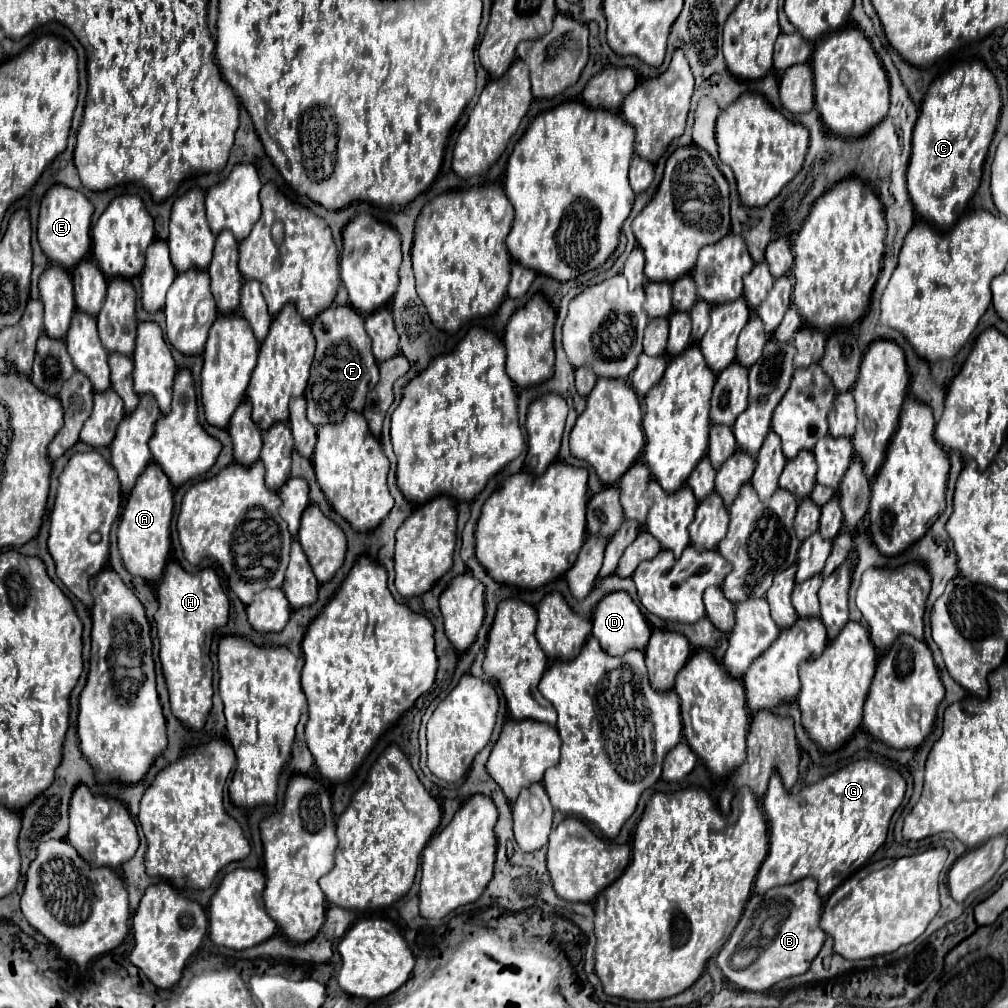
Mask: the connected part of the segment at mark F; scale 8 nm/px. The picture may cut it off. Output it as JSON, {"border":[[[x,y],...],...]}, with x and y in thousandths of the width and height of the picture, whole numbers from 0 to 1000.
{"border":[[[331,302],[317,310],[310,319],[310,331],[313,335],[313,355],[302,391],[306,397],[306,417],[312,423],[335,421],[343,409],[359,409],[363,391],[375,379],[375,361],[367,347],[361,317],[349,304]]]}

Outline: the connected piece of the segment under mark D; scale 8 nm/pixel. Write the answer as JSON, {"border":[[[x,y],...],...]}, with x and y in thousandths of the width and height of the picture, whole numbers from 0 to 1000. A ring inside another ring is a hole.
{"border":[[[607,587],[589,605],[589,611],[587,611],[587,629],[595,635],[599,647],[603,647],[607,651],[609,649],[617,651],[619,647],[623,647],[627,643],[639,645],[641,639],[643,639],[643,633],[645,633],[647,625],[645,625],[641,613],[637,611],[633,599],[621,587]]]}

